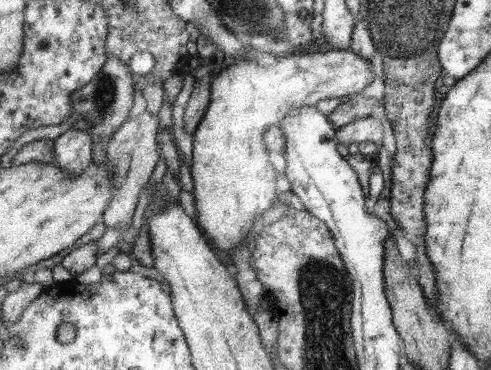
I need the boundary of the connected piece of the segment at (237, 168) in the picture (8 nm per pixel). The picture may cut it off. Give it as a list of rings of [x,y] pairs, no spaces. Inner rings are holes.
[[[325,51],[325,53],[309,53],[309,55],[289,55],[279,57],[273,65],[261,65],[257,61],[243,59],[225,69],[213,71],[210,79],[210,102],[197,124],[192,145],[192,162],[190,165],[193,179],[193,199],[197,212],[197,223],[211,239],[215,247],[227,257],[244,243],[250,234],[256,219],[271,209],[277,197],[277,169],[269,161],[268,144],[264,133],[269,127],[280,127],[285,116],[293,109],[316,107],[321,99],[331,97],[351,97],[357,92],[368,90],[375,79],[373,63],[363,60],[357,53],[348,51]]]

